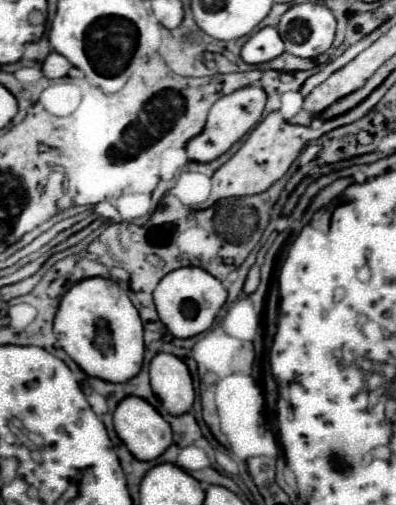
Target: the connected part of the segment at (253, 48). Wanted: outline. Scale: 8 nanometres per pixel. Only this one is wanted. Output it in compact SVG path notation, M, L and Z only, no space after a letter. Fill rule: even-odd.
M263 27L241 49L241 59L251 65L267 63L283 53L283 41L275 27Z

